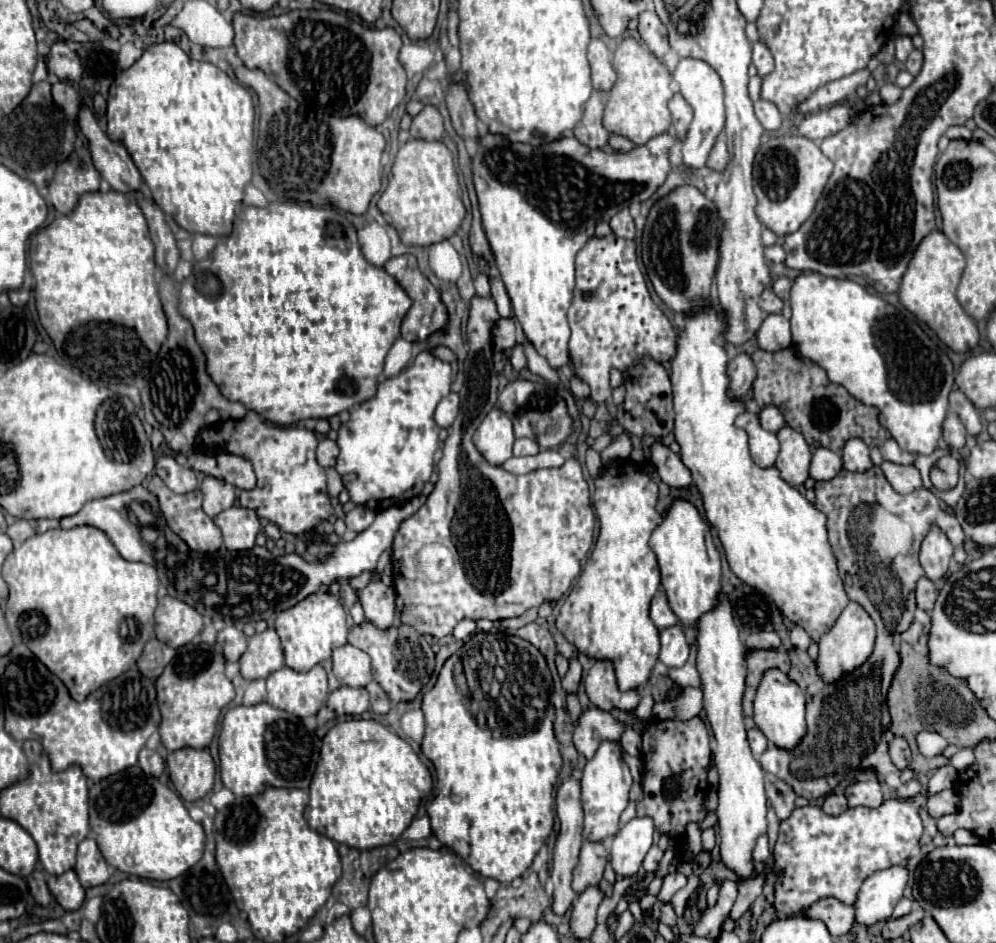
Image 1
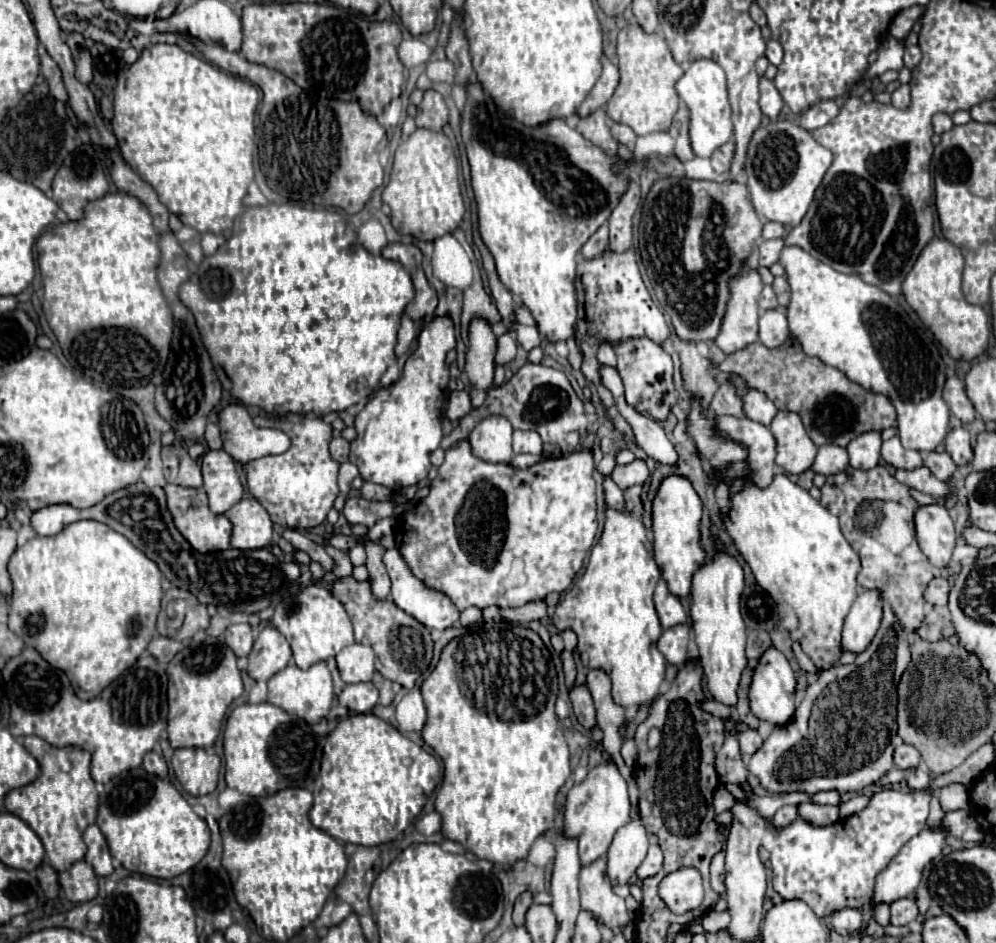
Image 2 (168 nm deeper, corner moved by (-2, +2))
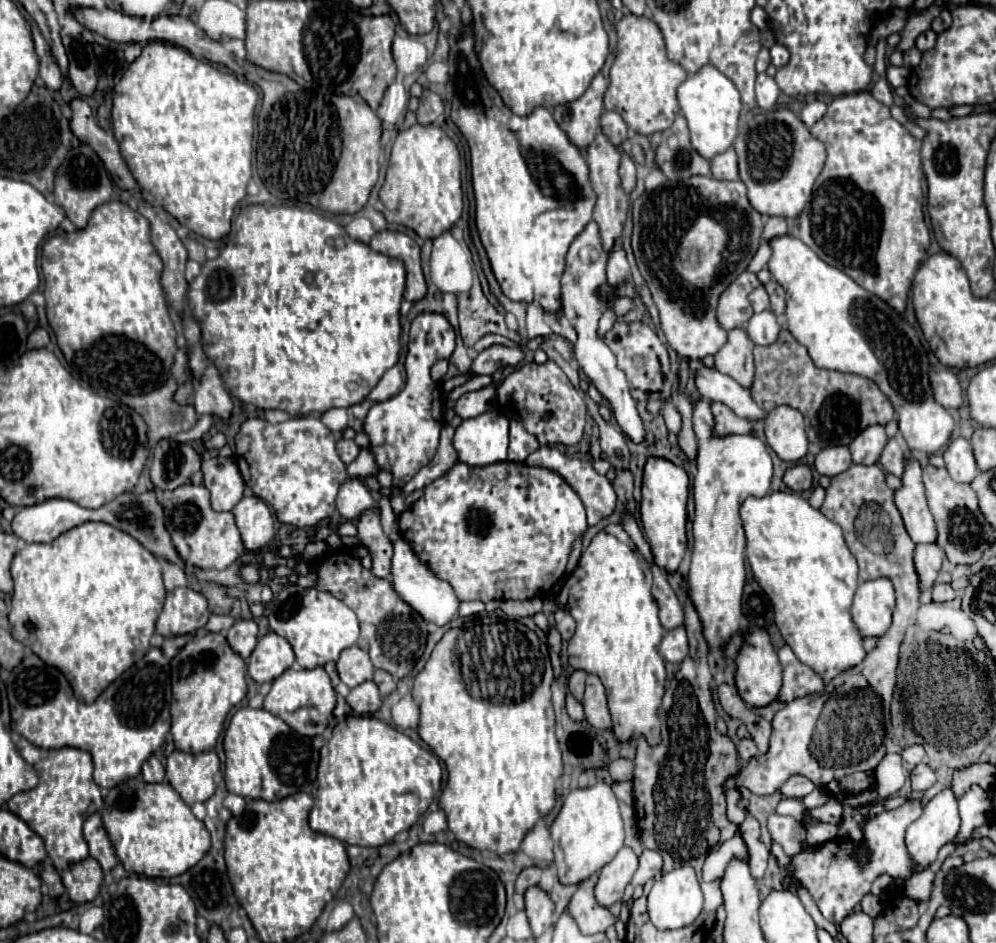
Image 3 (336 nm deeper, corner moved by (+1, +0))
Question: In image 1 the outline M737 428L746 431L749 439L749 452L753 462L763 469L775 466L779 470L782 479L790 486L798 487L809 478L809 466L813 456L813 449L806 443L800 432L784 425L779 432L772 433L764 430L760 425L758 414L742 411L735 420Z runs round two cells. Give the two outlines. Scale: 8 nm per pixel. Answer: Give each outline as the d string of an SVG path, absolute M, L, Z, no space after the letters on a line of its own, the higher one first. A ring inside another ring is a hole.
M742 411L736 417L735 426L746 431L753 462L763 469L775 466L780 448L779 440L776 433L767 432L762 428L758 414Z
M784 425L776 432L776 437L780 448L775 468L790 486L804 485L809 478L809 466L814 450L806 443L802 434L791 426Z

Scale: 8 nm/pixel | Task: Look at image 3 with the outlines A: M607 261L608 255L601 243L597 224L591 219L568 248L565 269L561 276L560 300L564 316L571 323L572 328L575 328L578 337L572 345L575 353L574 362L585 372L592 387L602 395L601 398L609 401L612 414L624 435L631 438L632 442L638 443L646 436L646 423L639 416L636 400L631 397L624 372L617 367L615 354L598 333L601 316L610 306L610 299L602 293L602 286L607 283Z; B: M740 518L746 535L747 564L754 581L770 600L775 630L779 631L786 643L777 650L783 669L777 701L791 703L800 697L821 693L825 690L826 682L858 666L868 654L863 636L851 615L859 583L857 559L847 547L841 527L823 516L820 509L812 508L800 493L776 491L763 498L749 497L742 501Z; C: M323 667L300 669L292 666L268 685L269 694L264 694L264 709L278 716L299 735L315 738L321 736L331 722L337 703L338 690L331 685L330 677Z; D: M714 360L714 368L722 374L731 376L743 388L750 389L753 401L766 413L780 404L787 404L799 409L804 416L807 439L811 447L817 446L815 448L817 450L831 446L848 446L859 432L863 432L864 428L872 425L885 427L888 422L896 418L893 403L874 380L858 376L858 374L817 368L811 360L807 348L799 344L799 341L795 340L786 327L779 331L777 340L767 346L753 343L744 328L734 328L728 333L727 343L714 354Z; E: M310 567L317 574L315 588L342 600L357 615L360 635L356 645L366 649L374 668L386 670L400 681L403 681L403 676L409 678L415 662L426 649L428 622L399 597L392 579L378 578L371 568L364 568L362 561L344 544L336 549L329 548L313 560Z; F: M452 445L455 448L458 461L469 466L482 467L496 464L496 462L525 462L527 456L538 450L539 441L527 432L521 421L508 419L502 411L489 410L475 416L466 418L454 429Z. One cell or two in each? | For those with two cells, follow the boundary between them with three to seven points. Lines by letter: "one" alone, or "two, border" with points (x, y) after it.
A: one
B: two, border (786, 645), (805, 663), (826, 681)
C: one
D: two, border (755, 344), (751, 350), (754, 366), (751, 389)
E: one
F: two, border (510, 419), (507, 446), (508, 460)

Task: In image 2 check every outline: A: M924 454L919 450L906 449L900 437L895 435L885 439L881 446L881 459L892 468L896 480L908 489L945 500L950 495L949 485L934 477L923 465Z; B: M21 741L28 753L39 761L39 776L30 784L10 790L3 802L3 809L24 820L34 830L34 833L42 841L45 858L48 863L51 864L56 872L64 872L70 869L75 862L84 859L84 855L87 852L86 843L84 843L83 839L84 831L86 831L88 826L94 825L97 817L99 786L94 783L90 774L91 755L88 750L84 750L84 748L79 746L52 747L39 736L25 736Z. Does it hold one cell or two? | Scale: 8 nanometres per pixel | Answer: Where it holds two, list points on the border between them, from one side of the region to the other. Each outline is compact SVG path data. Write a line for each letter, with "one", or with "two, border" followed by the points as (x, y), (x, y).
A: two, border (922, 465), (912, 469), (895, 468), (893, 470)
B: one

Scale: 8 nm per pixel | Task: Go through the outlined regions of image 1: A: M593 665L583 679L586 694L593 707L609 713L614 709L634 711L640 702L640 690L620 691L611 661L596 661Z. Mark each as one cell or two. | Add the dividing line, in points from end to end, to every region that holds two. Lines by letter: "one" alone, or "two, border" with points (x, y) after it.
A: one

